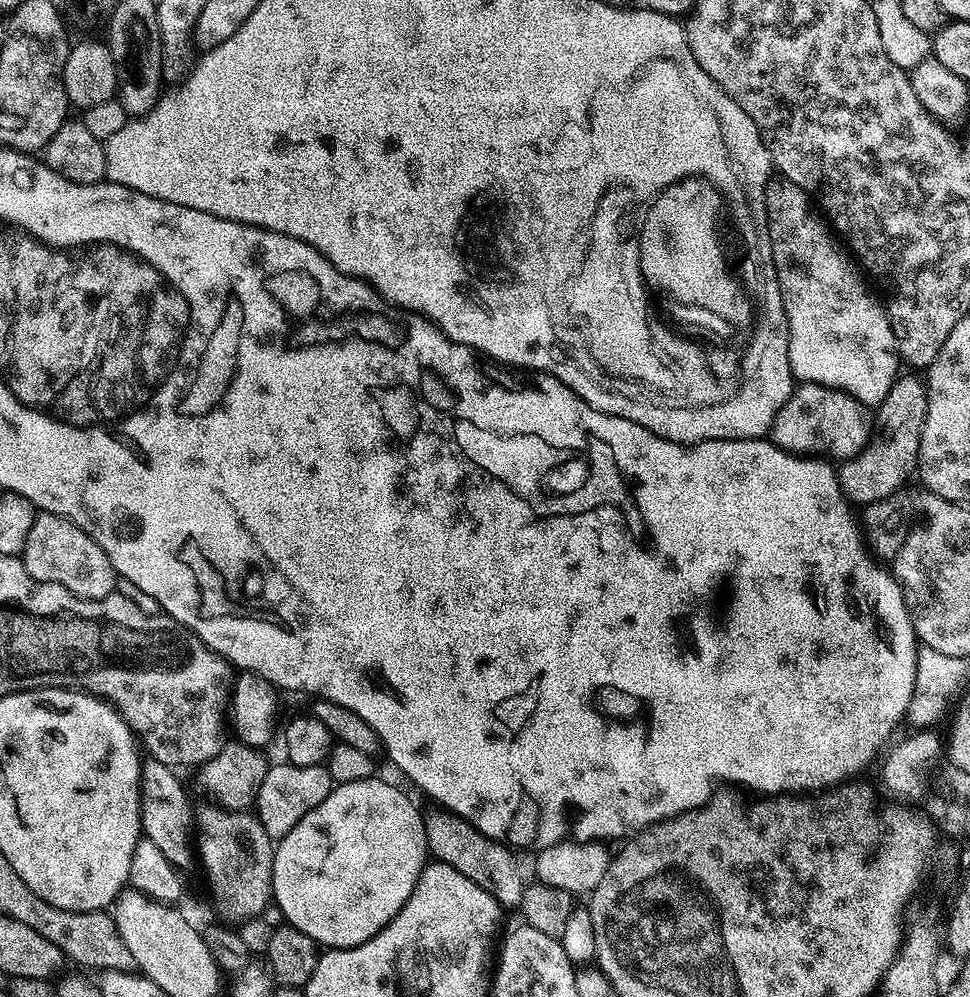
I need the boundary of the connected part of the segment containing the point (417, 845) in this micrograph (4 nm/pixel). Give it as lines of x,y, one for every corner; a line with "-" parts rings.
380,779
335,785
326,802
318,802
290,834
278,841
272,854
275,907
280,907
291,927
328,950
353,948
374,938
402,910
430,860
422,812
402,789

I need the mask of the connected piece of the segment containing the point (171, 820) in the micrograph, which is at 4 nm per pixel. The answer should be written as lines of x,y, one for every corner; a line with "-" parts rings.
149,759
143,765
140,789
140,827
143,835
166,857
177,870
185,870
194,862
194,836
192,840
192,804
188,801
188,792
180,785
173,769
162,762

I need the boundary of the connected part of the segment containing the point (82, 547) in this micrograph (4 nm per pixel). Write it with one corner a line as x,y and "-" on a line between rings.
37,514
26,538
22,559
35,580
42,584
54,582
66,586
66,590
84,600
101,600
117,591
118,577
102,546
98,546
98,542
94,542
94,538
90,538
90,534
83,532
77,524
58,514

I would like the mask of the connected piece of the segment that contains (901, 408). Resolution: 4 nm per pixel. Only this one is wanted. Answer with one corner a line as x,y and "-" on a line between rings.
897,375
890,394
875,409
872,437
859,454
839,465
840,488
855,505
873,504
905,487
908,475
917,471
920,463
922,426
928,413
928,389
916,376

